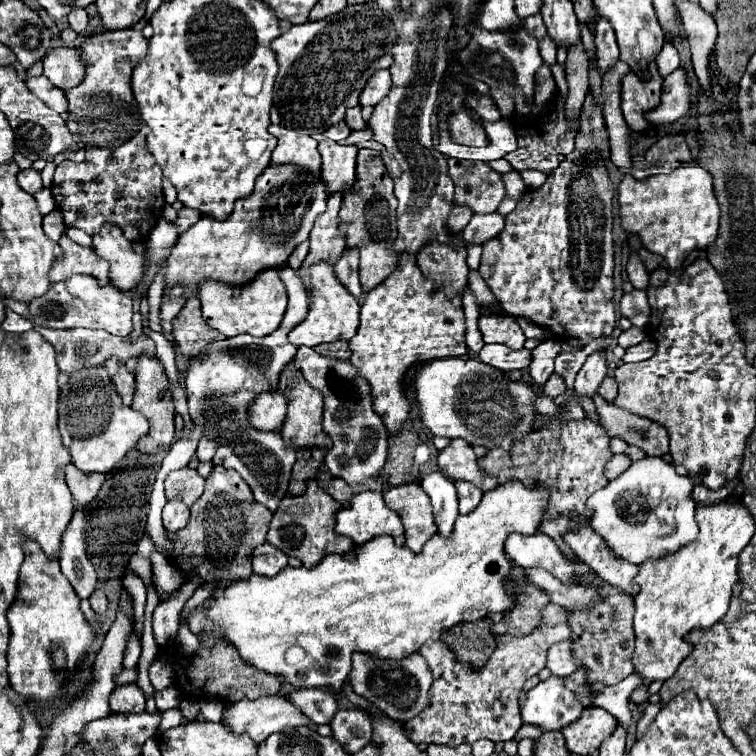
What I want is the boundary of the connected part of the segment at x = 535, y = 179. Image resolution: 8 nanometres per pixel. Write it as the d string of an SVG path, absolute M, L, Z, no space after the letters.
M523 170L521 176L523 176L523 180L525 180L525 184L529 188L535 188L535 186L539 188L545 182L545 178L547 178L543 172L537 172L537 170Z

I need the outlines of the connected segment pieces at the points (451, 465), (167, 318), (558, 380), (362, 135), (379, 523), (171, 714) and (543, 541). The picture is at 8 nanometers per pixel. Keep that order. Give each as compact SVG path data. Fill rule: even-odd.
M459 438L451 440L451 444L439 452L437 464L443 470L443 474L449 476L451 480L469 480L483 492L493 490L497 486L497 480L493 476L487 476L479 468L473 446L467 444L465 440Z
M175 288L175 290L171 292L171 300L161 306L161 320L163 320L163 330L165 330L165 332L171 332L171 320L179 314L179 310L181 310L183 304L185 304L179 296L181 296L181 288Z
M553 374L545 386L543 386L543 394L549 396L549 398L557 398L561 392L565 390L565 380L559 376L559 374Z
M365 128L365 130L359 130L359 132L351 132L347 136L347 140L343 140L343 144L355 144L359 150L361 148L375 148L377 152L383 152L383 146L373 140L371 128Z
M381 492L355 494L349 508L341 508L337 512L335 532L349 536L357 546L381 534L393 536L397 546L405 544L401 518L385 504Z
M179 708L165 710L165 712L161 712L161 724L157 728L157 734L163 734L163 732L167 732L171 728L177 728L181 722L183 722L183 716L181 716Z
M543 532L531 536L511 534L505 542L505 552L517 566L525 570L543 568L549 574L557 576L563 584L579 584L581 580L585 580L585 574L577 576L573 572L573 560L569 560Z

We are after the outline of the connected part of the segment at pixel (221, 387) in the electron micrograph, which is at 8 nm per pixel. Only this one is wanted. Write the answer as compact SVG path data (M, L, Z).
M287 264L283 268L277 268L277 272L289 292L289 306L281 326L273 334L263 338L241 334L207 344L207 348L203 348L203 352L197 356L199 364L193 366L193 370L187 370L185 380L191 418L203 426L205 436L215 438L219 444L213 462L237 470L251 486L255 500L267 506L271 512L275 512L279 502L287 496L295 450L283 442L281 434L259 432L251 428L251 424L247 422L247 406L257 394L277 388L281 370L295 358L297 352L295 346L287 342L287 334L291 332L291 328L295 328L295 324L301 324L307 318L309 308L309 298L297 272Z

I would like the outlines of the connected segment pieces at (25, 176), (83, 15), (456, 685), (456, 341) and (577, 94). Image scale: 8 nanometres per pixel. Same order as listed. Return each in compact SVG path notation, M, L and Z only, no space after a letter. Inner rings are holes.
M33 168L21 170L21 172L17 174L17 180L19 180L19 186L21 186L25 192L29 192L29 194L35 194L35 192L39 192L39 190L43 188L39 172L33 170Z
M73 8L67 16L69 20L69 26L75 30L75 32L83 32L87 28L87 12L85 8Z
M549 604L543 612L543 622L535 632L517 638L511 634L499 634L495 652L481 670L471 670L467 664L457 662L453 652L445 644L429 642L419 650L433 674L429 706L413 720L405 722L407 738L415 744L449 746L459 746L463 742L473 744L479 738L489 738L493 742L513 740L523 724L519 714L519 692L523 684L541 668L545 668L547 648L551 648L555 642L569 640L571 636L573 632L567 620L567 610L557 604Z
M403 252L395 272L365 294L359 330L349 342L349 350L353 352L351 364L371 384L375 412L387 424L387 434L395 436L411 414L411 402L403 390L407 370L417 362L467 354L463 306L459 300L447 300L441 290L435 290L433 282L425 280L417 268L415 256Z
M575 44L573 48L569 48L567 62L565 62L567 84L569 84L569 96L565 100L565 112L567 112L569 120L577 120L577 116L581 112L583 98L587 94L587 86L589 86L587 64L589 64L589 58L587 58L583 44Z

